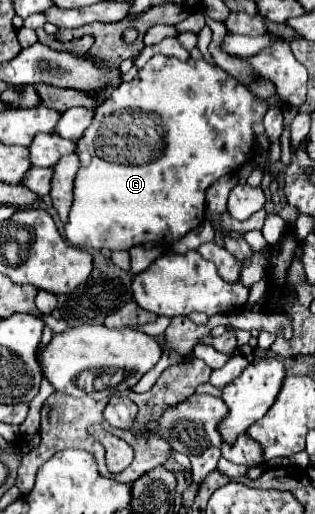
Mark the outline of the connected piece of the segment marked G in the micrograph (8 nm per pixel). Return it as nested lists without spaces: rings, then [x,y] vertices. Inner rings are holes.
[[[156,54],[142,70],[138,70],[138,76],[132,82],[122,82],[118,88],[114,88],[110,98],[106,98],[96,108],[92,126],[76,142],[78,158],[80,158],[80,170],[76,174],[76,180],[74,180],[72,210],[70,210],[70,216],[68,216],[68,224],[64,226],[66,238],[70,240],[72,246],[78,246],[78,248],[88,248],[90,246],[90,248],[98,248],[98,250],[102,250],[102,248],[108,248],[108,250],[130,250],[132,246],[146,244],[146,242],[174,244],[178,238],[186,236],[190,230],[194,230],[194,226],[204,222],[204,192],[206,192],[206,188],[212,182],[216,182],[218,178],[236,172],[248,160],[248,156],[252,152],[252,146],[254,146],[252,124],[262,120],[266,110],[268,110],[266,102],[256,100],[254,94],[244,84],[240,84],[236,78],[232,78],[222,68],[218,68],[214,64],[208,64],[206,60],[178,62],[176,58]]]

